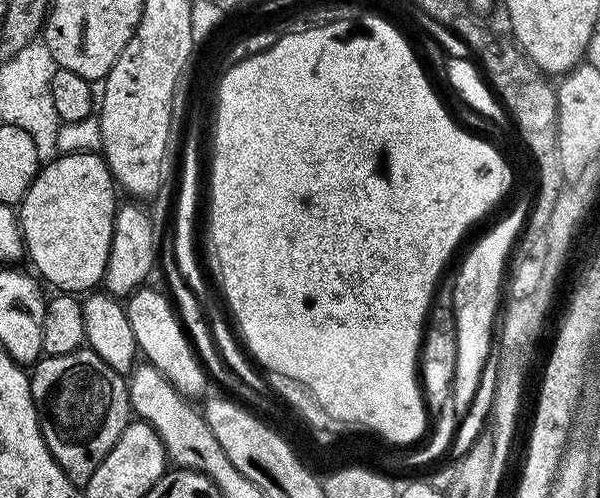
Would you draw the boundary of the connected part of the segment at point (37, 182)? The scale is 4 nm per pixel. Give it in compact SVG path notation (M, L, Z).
M72 153L55 157L35 173L24 200L17 207L18 223L22 225L22 240L26 244L25 257L35 266L37 277L43 283L51 282L58 292L75 296L85 295L99 285L108 264L114 227L114 190L116 183L101 153Z

